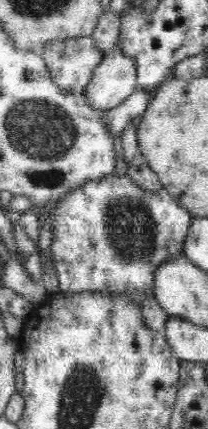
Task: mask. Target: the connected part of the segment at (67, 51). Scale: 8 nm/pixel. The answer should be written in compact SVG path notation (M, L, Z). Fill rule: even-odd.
M93 36L67 37L67 39L51 39L41 49L41 55L48 66L48 71L57 85L65 92L83 93L89 80L93 77L94 69L104 58L103 50L97 46Z

